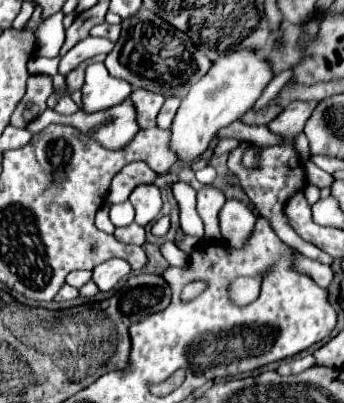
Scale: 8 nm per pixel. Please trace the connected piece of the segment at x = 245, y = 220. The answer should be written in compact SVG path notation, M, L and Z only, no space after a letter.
M228 199L219 213L219 227L229 245L241 247L255 223L253 211L237 199Z

